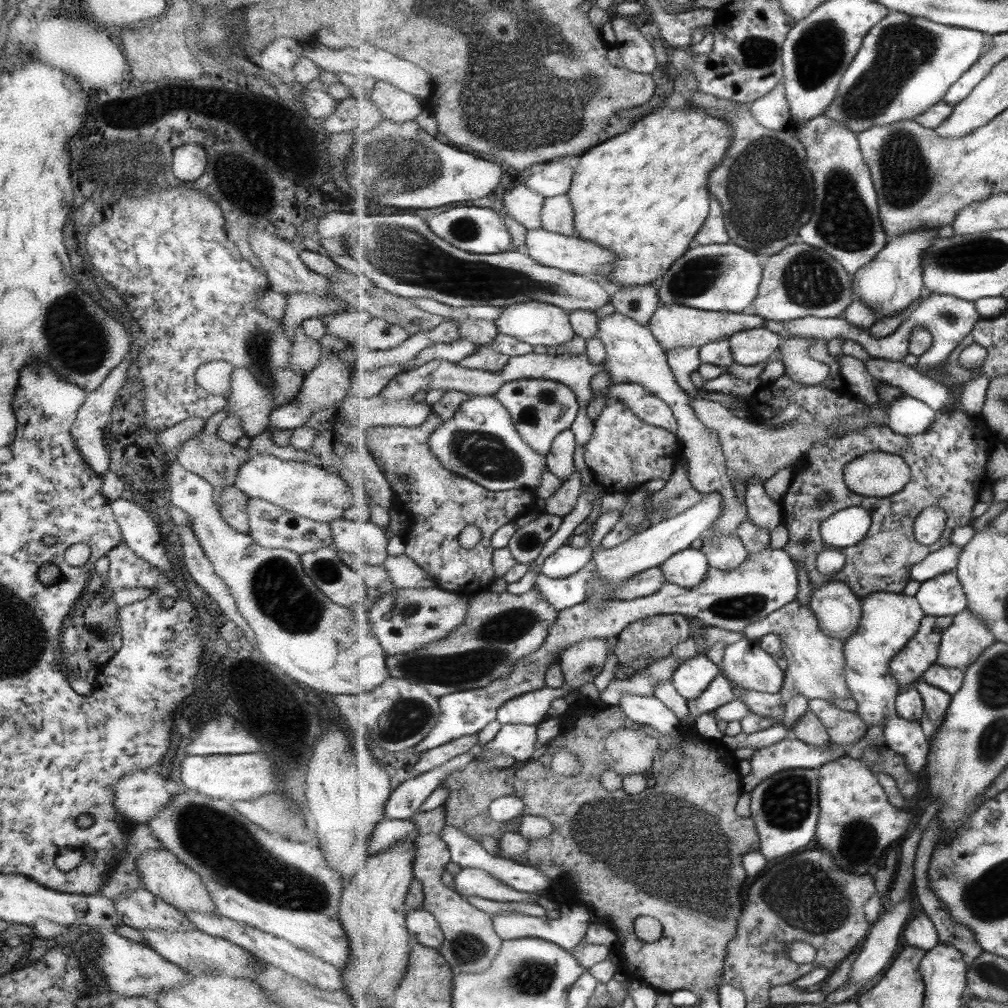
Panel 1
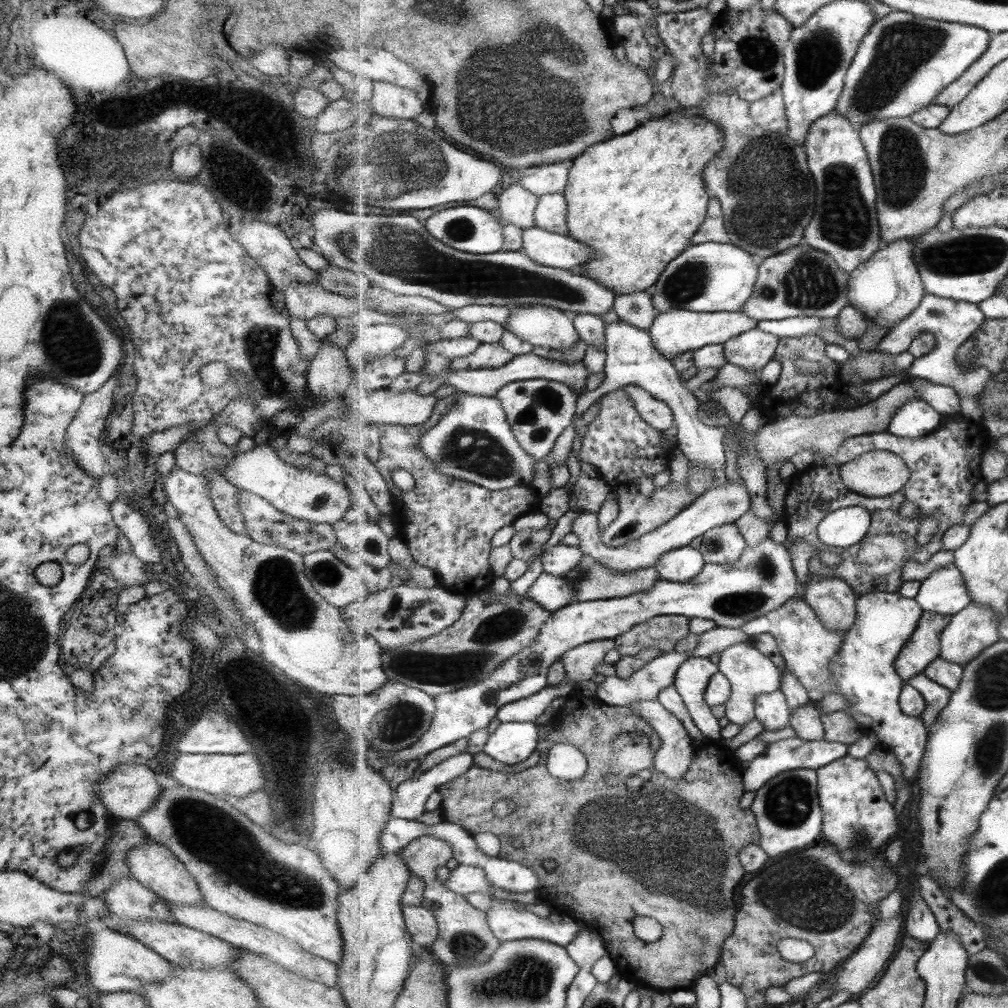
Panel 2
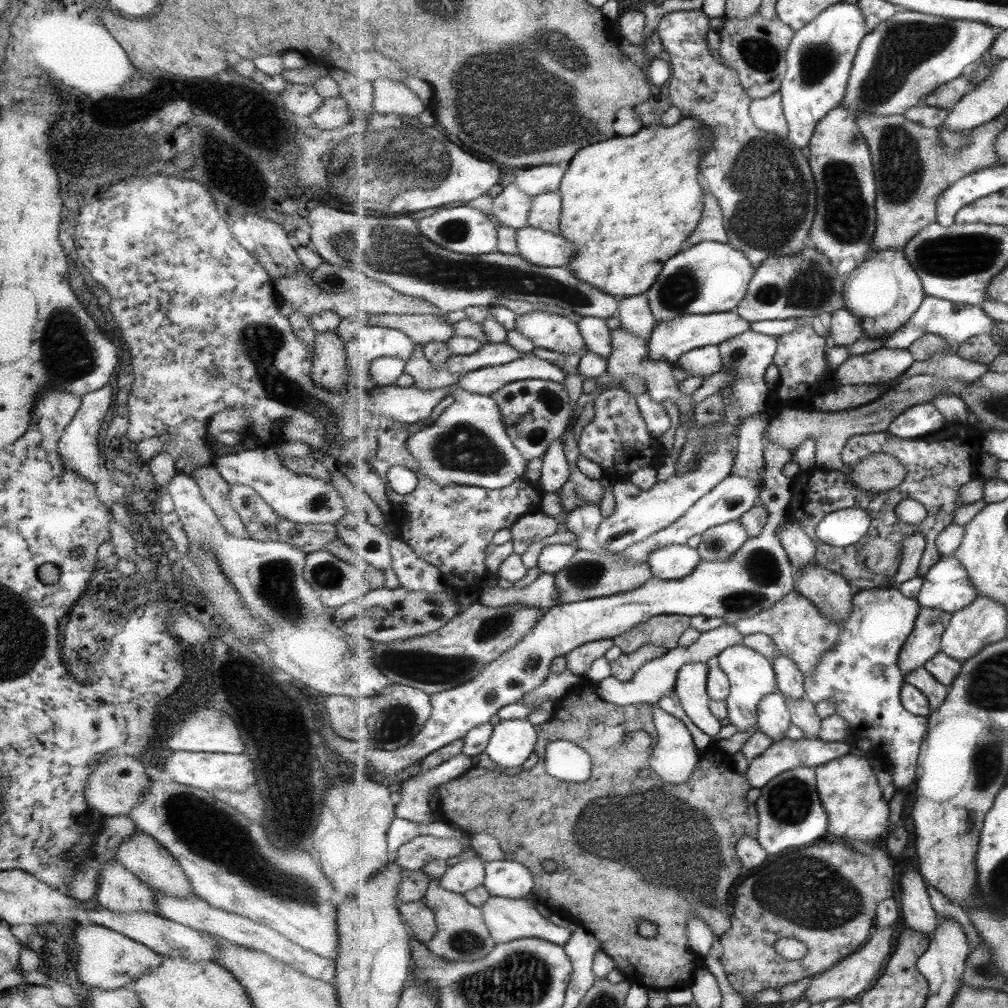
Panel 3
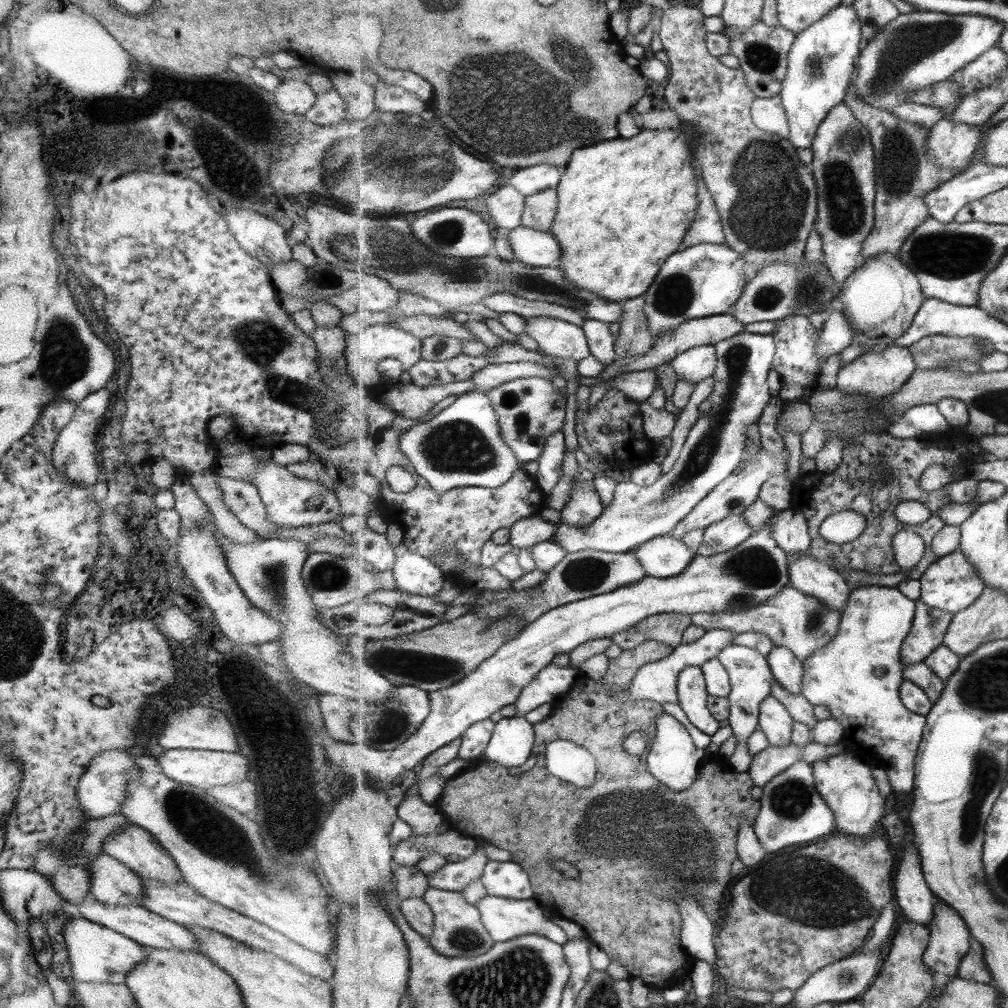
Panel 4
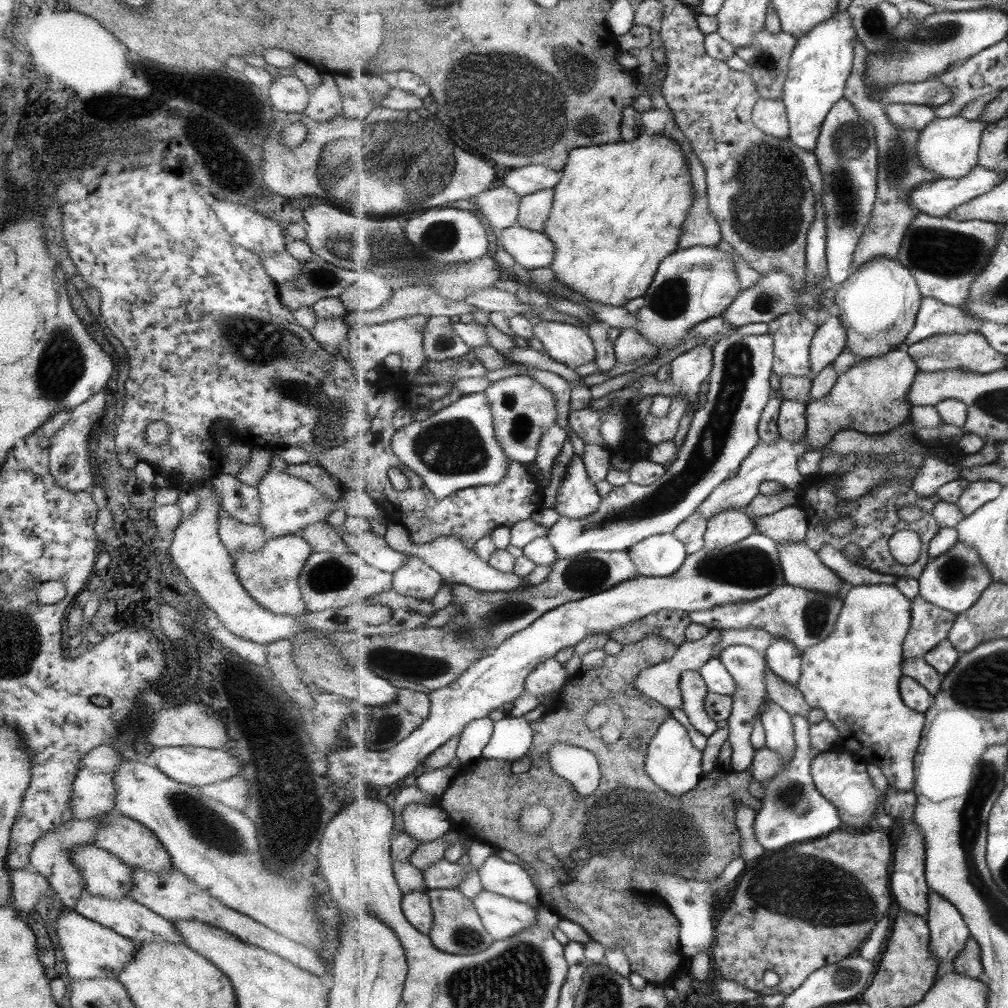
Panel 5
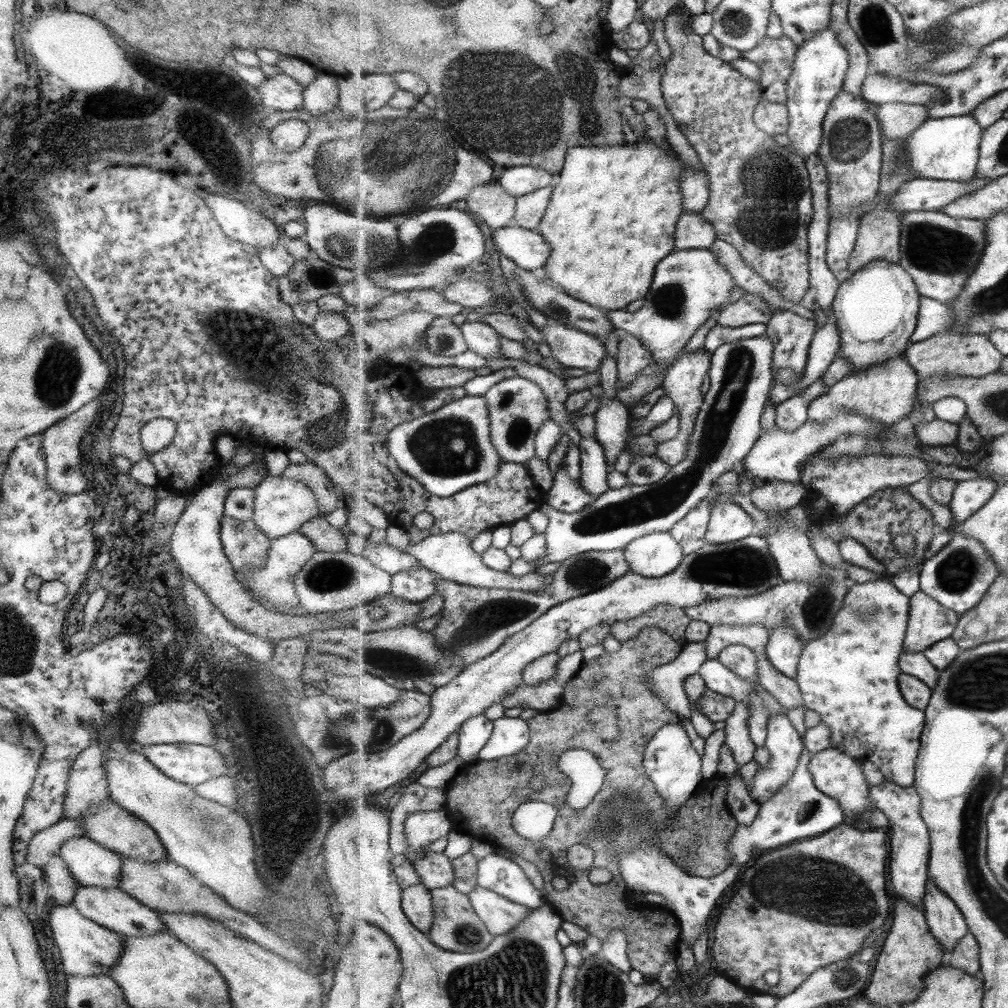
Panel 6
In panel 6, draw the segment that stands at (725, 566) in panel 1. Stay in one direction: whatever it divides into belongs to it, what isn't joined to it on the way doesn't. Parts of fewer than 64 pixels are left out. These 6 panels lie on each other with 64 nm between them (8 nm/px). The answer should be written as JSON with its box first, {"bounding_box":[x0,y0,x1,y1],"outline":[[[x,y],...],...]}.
{"bounding_box":[706,501,754,544],"outline":[[[735,501],[718,502],[712,507],[706,540],[711,544],[731,544],[754,534],[754,517]]]}

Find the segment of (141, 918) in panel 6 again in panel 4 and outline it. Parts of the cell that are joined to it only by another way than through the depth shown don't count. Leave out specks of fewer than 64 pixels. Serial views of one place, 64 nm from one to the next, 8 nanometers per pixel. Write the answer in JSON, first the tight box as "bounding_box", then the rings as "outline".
{"bounding_box":[78,893,197,953],"outline":[[[88,893],[84,901],[78,905],[78,910],[83,918],[90,920],[92,923],[100,924],[105,928],[110,928],[127,938],[134,940],[137,944],[149,949],[189,951],[197,953],[196,936],[183,925],[177,924],[172,920],[161,918],[154,912],[147,910],[141,904],[129,904],[128,906],[107,906],[94,898]]]}

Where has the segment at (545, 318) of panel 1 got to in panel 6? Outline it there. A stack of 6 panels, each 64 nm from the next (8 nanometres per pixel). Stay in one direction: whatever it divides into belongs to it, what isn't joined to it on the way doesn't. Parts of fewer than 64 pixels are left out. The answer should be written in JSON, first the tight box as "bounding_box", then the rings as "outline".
{"bounding_box":[541,321,608,373],"outline":[[[551,321],[541,332],[545,343],[553,351],[553,358],[564,367],[582,369],[586,373],[597,372],[602,367],[608,352],[601,339]]]}

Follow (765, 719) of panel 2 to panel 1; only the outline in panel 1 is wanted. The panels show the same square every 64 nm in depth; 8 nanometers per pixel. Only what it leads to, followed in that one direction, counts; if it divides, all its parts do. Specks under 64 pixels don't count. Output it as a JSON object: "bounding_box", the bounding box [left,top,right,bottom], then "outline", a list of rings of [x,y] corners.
{"bounding_box":[732,683,785,724],"outline":[[[732,683],[734,696],[742,700],[751,713],[760,717],[771,719],[774,724],[783,724],[785,716],[785,704],[782,704],[782,694],[770,694],[751,689],[740,689],[736,683]]]}

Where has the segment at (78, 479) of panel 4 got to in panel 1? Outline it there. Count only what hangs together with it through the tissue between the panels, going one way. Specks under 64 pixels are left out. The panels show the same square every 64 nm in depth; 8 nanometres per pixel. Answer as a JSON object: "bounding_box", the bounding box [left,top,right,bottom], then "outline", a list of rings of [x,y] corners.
{"bounding_box":[71,360,129,475],"outline":[[[123,360],[121,364],[117,364],[113,370],[107,373],[107,376],[103,378],[101,384],[91,390],[91,392],[86,392],[86,398],[83,404],[79,406],[76,412],[75,420],[71,425],[71,436],[79,454],[85,460],[85,464],[95,472],[95,474],[103,475],[108,472],[108,460],[107,452],[105,452],[105,444],[103,444],[103,436],[105,436],[105,429],[107,421],[109,420],[109,414],[111,414],[111,409],[115,403],[115,396],[117,392],[121,390],[123,386],[123,380],[127,376],[127,366],[129,362]]]}

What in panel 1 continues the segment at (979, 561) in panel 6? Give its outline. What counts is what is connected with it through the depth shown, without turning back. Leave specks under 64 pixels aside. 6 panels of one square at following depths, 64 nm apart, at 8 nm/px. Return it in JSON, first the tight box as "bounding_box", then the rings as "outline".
{"bounding_box":[915,570,970,616],"outline":[[[956,570],[923,582],[915,598],[929,616],[955,616],[970,603]]]}

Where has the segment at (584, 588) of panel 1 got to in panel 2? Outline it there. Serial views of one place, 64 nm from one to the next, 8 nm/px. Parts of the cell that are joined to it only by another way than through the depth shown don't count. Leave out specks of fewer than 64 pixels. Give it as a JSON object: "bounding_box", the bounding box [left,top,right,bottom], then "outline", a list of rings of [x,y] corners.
{"bounding_box":[523,572,578,614],"outline":[[[542,572],[523,597],[543,605],[552,614],[576,602],[578,590],[565,578]]]}

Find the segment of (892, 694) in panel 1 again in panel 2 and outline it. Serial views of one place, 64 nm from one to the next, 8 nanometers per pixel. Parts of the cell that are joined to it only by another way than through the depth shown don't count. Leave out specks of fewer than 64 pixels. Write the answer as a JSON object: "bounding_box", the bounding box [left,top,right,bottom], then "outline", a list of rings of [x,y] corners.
{"bounding_box":[830,590,930,780],"outline":[[[875,590],[861,595],[856,623],[843,634],[844,643],[830,669],[838,686],[835,692],[850,700],[850,708],[845,711],[861,724],[865,736],[871,731],[877,734],[878,746],[894,752],[903,765],[904,777],[913,780],[922,770],[930,732],[921,716],[907,716],[902,711],[900,696],[906,683],[899,676],[896,662],[915,634],[925,610],[918,601],[905,597],[900,592]]]}

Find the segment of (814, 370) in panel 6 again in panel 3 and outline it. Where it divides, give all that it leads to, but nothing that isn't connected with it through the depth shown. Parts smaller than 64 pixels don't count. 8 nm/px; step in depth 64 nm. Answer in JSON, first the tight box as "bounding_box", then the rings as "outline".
{"bounding_box":[827,307,865,348],"outline":[[[847,307],[830,315],[831,335],[827,340],[827,348],[851,346],[864,338],[865,330],[861,320]]]}

